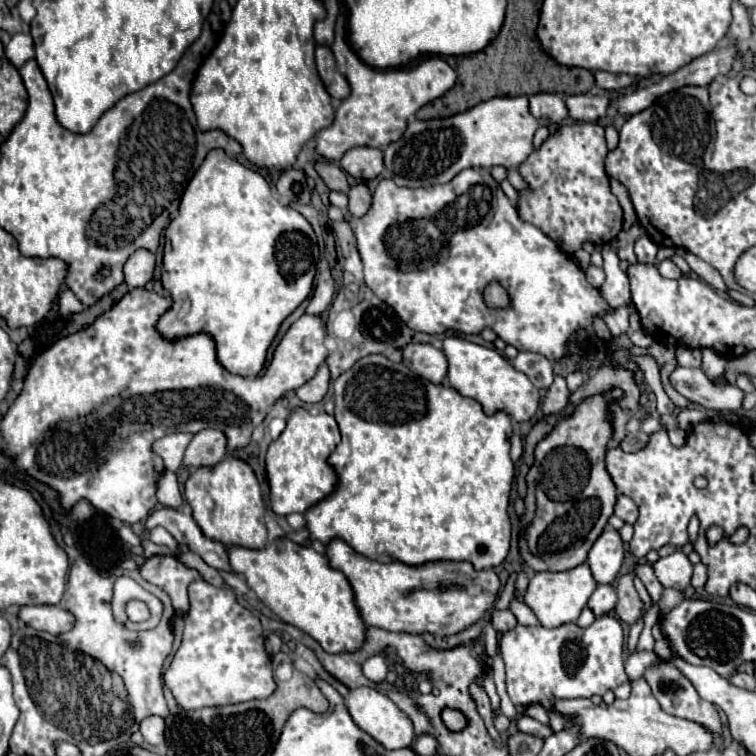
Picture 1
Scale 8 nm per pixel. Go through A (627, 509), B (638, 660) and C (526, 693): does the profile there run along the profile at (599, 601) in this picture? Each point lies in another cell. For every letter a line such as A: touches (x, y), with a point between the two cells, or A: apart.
A: apart
B: apart
C: touches (604, 614)

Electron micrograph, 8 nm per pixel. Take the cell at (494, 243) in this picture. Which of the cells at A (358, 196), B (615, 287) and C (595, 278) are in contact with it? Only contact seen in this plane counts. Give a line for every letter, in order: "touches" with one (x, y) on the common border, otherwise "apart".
A: touches (368, 209)
B: touches (603, 298)
C: touches (588, 281)

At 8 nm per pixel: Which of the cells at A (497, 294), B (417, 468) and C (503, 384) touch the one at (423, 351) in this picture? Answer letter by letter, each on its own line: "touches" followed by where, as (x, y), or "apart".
A: apart
B: touches (421, 375)
C: touches (446, 361)

